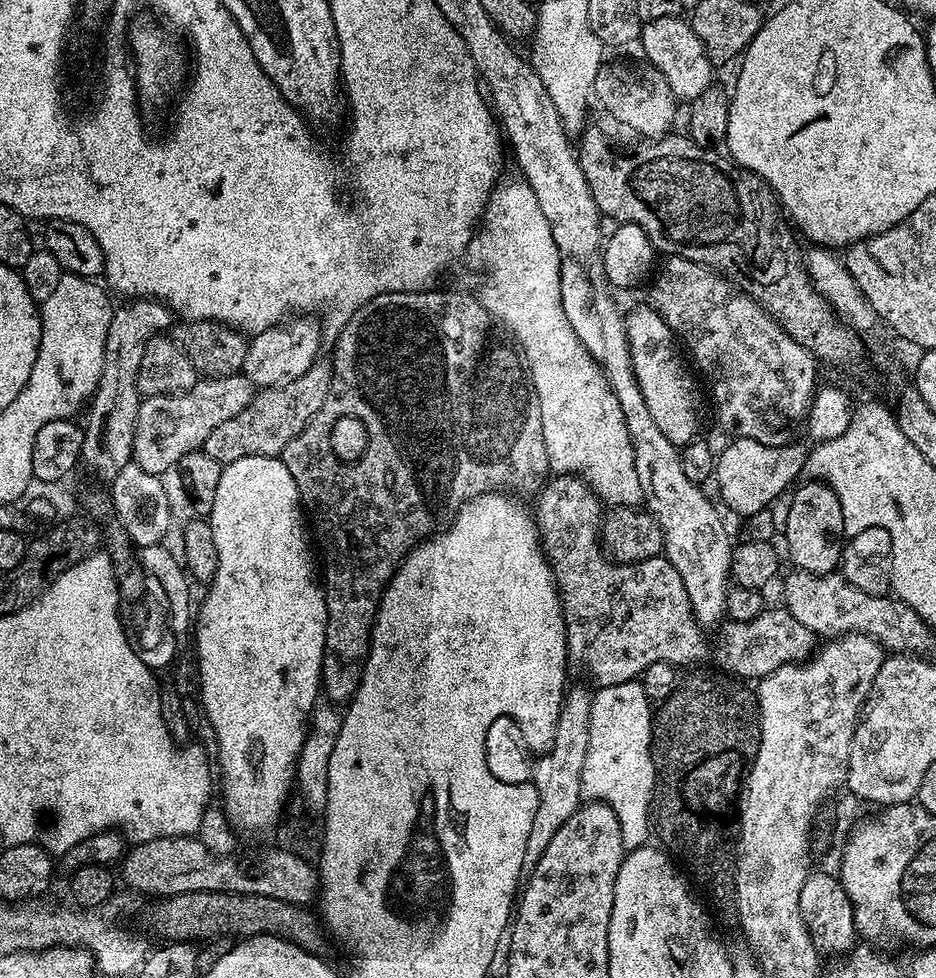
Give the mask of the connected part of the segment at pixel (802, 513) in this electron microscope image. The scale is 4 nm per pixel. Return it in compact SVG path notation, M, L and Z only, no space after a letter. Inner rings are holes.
M805 479L791 493L788 517L782 536L788 543L788 556L792 559L793 569L819 576L837 571L840 567L840 556L844 552L846 537L842 502L838 502L838 494L834 494L832 487L825 484L823 480Z

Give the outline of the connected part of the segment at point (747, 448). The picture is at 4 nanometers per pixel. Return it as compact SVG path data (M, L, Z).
M736 436L732 438L732 441L730 441L724 449L719 449L716 457L714 485L716 484L717 490L720 491L721 501L719 500L719 503L723 505L725 509L728 507L730 511L737 512L740 516L756 516L763 508L764 511L771 509L772 505L775 504L777 500L781 499L781 497L801 479L807 463L808 452L806 448L803 448L800 444L791 444L791 442L782 444L763 444L754 438Z

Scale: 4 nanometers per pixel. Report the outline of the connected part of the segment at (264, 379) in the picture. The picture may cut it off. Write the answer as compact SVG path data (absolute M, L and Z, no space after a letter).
M300 314L255 333L248 340L243 376L257 389L262 389L285 384L298 378L298 374L306 374L306 370L310 370L310 366L315 364L321 355L320 328L312 319L311 315Z

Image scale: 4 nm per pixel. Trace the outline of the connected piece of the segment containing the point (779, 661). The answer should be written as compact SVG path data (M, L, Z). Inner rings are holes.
M783 606L765 607L749 620L728 620L722 627L722 638L718 644L720 660L725 668L736 676L763 678L778 670L784 664L803 662L814 651L814 634L794 618ZM723 629L723 630L722 630ZM736 675L736 676L735 676Z

